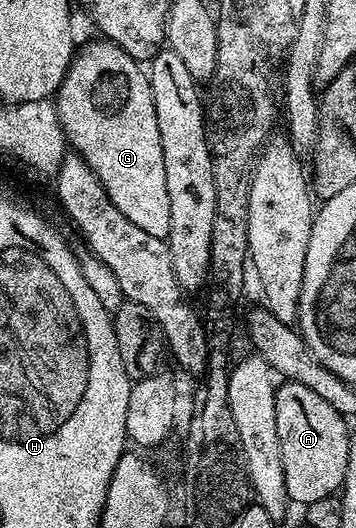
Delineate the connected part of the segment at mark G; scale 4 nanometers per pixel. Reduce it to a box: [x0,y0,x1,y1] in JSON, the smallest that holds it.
[55,37,171,240]

